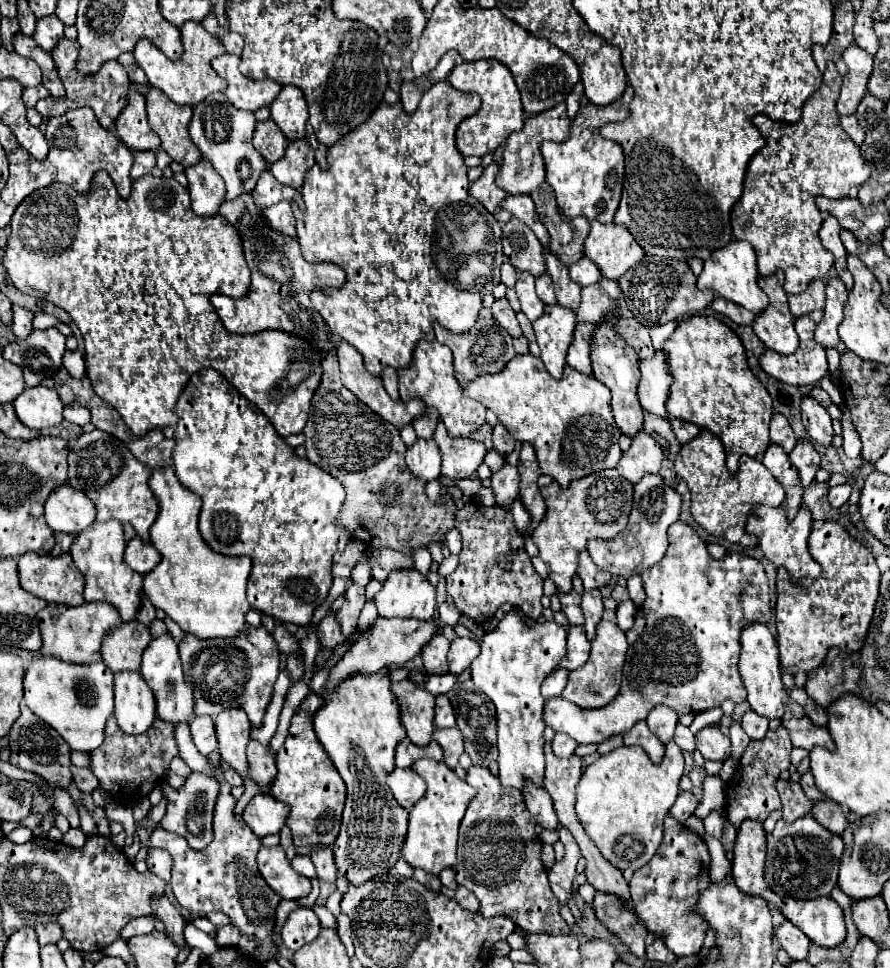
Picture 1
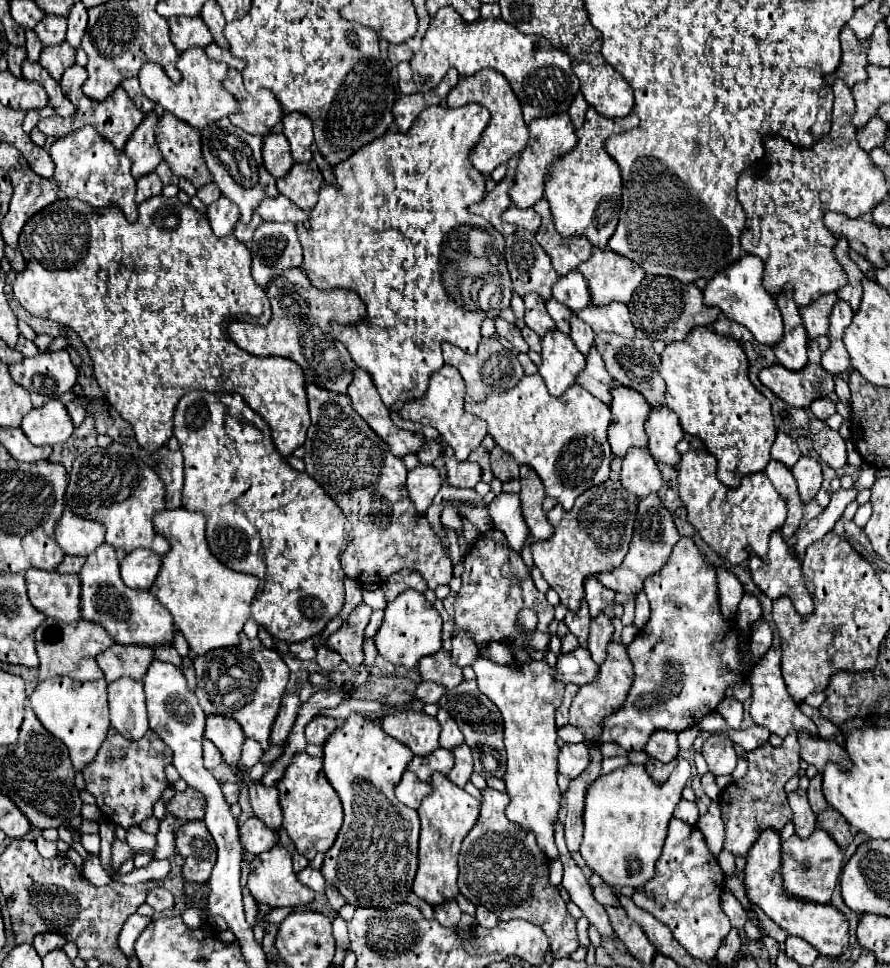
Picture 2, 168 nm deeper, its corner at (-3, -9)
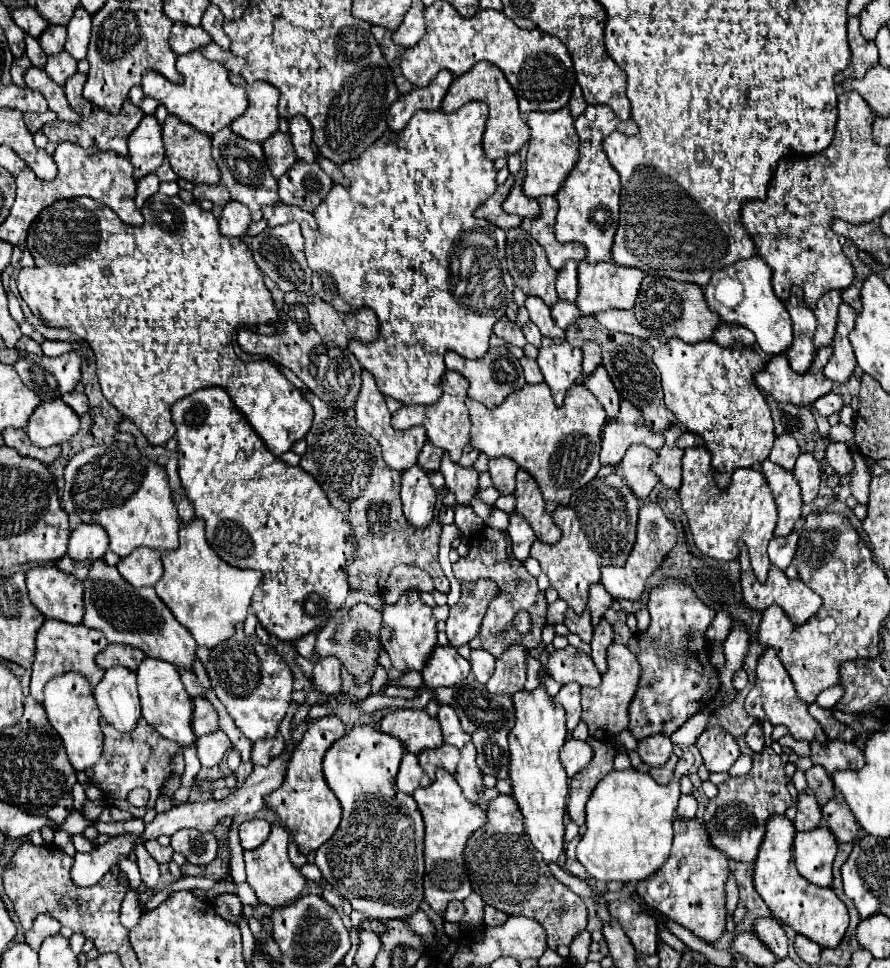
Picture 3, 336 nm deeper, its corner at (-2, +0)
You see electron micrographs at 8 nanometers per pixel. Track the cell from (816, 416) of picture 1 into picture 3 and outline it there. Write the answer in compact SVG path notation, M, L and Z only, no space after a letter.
M828 440L826 444L826 462L838 472L838 476L846 476L852 472L852 454L844 442Z

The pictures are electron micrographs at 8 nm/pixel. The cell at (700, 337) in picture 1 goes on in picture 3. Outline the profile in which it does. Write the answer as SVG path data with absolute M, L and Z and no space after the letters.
M670 338L654 352L652 360L662 374L666 406L684 428L704 438L720 488L730 484L736 468L758 466L768 458L774 442L774 424L766 398L754 384L754 374L762 369L762 360L754 348L724 348L714 340L686 344Z

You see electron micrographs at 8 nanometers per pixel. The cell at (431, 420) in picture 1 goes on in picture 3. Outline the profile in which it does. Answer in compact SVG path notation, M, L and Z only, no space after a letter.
M426 442L424 448L420 450L420 456L418 456L418 466L424 468L424 470L438 470L440 468L440 460L442 460L442 454L444 450L434 446L432 442Z

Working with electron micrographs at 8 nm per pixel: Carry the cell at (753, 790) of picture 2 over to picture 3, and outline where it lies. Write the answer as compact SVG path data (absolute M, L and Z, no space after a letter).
M766 746L762 752L752 754L752 768L748 774L728 778L726 782L718 784L718 796L706 806L704 824L712 846L734 860L754 862L758 846L764 838L766 820L772 814L784 814L790 806L794 806L794 800L786 790L784 762L770 746Z

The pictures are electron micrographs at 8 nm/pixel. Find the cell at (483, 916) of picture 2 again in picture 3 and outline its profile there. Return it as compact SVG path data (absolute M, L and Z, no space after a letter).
M484 906L484 924L486 926L498 926L502 922L506 922L506 914L502 914L500 910L496 910L494 906Z

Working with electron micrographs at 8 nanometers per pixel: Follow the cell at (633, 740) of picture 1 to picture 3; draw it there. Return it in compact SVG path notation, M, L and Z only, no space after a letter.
M670 756L670 760L668 760L664 766L654 766L654 768L650 768L650 776L652 776L658 784L668 784L670 778L672 778L672 772L674 772L676 762L678 762L678 756Z

